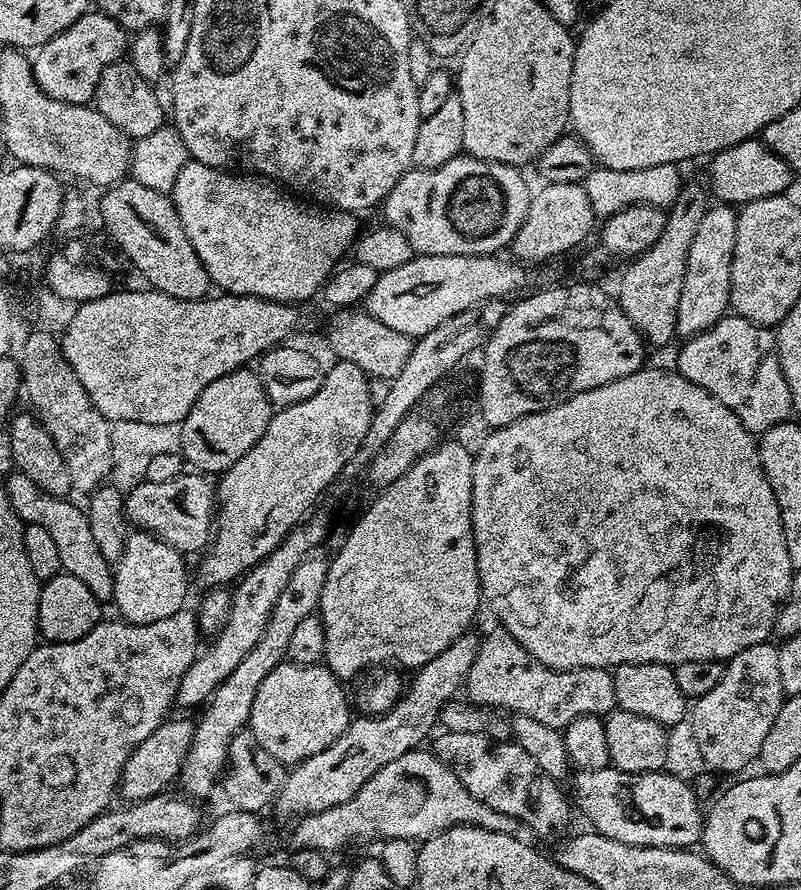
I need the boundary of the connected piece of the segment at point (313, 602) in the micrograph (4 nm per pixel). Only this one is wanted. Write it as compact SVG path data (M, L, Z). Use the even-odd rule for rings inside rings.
M313 554L302 561L294 574L290 574L290 582L286 582L282 594L278 594L278 602L274 602L274 610L270 614L270 622L266 622L266 630L262 630L262 638L254 642L250 654L246 654L246 658L234 666L234 670L213 690L211 698L203 705L200 720L195 721L195 740L189 747L178 777L178 784L184 787L181 788L183 795L200 801L206 799L215 788L217 791L228 762L231 740L247 725L250 710L254 706L254 694L258 692L262 678L266 678L266 674L270 674L270 670L279 664L285 663L294 630L298 630L298 626L302 626L302 622L306 622L306 618L319 609L328 565L327 559Z

